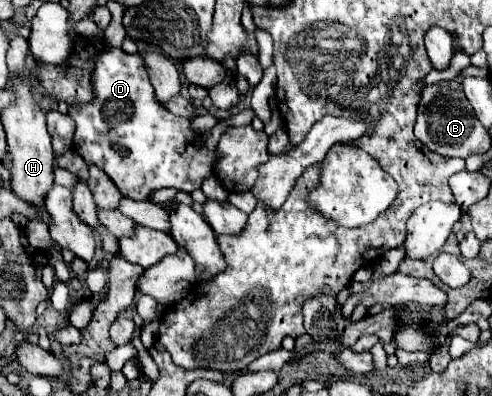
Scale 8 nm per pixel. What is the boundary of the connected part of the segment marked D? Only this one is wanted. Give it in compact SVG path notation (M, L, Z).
M108 48L96 58L96 68L92 76L94 102L80 108L80 104L70 106L68 116L76 122L74 150L84 158L88 166L98 166L106 176L118 186L122 196L132 200L150 200L152 192L158 188L178 188L192 192L202 186L202 182L212 174L212 164L216 162L216 150L208 152L200 134L192 130L192 120L180 120L168 112L154 96L154 88L148 80L144 62L138 54L126 54L122 48Z

